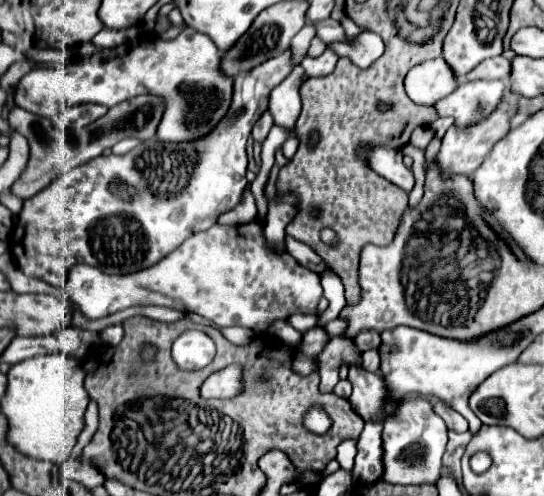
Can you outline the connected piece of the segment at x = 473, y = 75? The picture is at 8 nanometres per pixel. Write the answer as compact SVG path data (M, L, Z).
M502 56L488 58L480 62L472 72L466 74L466 80L506 80L508 78L508 60Z

